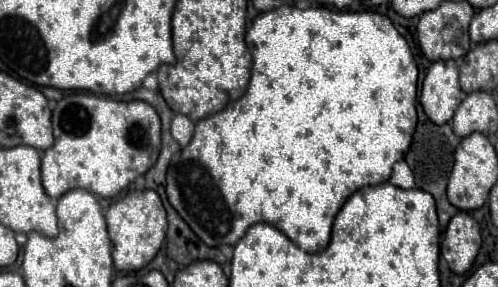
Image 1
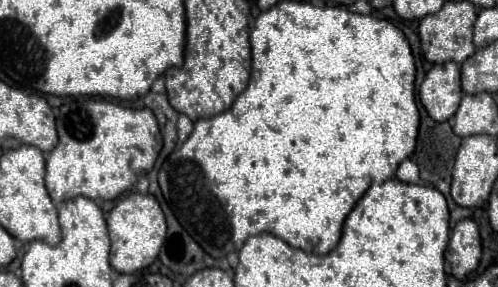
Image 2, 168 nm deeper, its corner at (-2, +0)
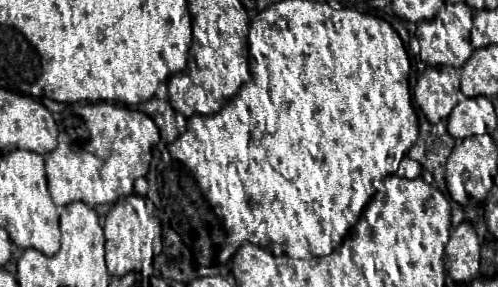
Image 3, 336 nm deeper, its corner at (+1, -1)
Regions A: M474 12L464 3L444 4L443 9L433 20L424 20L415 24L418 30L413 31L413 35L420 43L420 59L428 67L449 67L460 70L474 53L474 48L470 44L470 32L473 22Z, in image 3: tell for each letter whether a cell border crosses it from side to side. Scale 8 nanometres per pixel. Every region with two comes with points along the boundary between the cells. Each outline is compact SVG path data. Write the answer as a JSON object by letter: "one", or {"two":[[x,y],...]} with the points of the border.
{"A":"one"}

